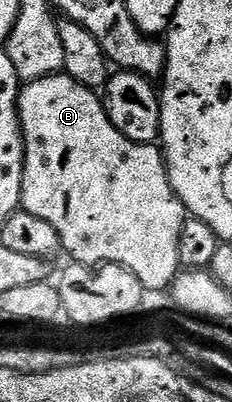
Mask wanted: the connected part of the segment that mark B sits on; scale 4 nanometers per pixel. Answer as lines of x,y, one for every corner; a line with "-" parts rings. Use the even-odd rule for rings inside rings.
64,72
52,73
49,77
24,82
17,94
17,110
19,111
19,123
21,134
25,144
25,162
23,163
23,183
21,184
20,208
26,213
36,215
38,219
51,223
55,231
59,231
61,248
67,254
70,253
72,260
78,265
100,267
103,265
121,265
129,269
135,279
146,291
153,289
168,290
181,269
179,259
179,235
183,231
183,223
186,219
185,205
179,199
179,195
171,187
169,182
169,167
167,158
156,144
144,145
127,139
119,131
115,131
115,123
107,119
105,102
94,90
75,83
75,79
65,76

